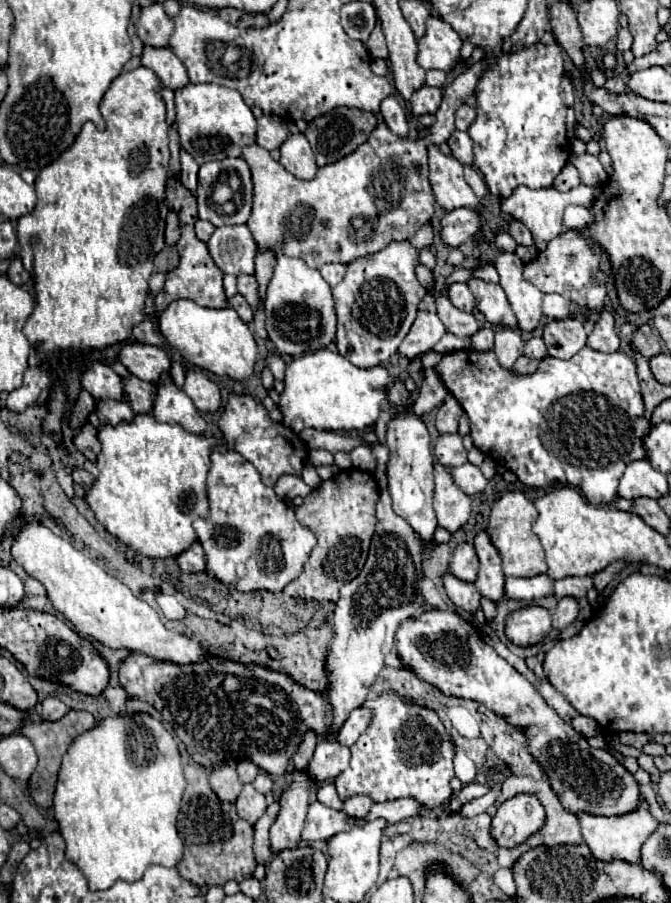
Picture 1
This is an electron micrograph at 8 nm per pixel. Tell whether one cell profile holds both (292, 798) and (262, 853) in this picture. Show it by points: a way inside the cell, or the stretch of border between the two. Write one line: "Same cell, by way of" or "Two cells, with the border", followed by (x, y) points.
Two cells, with the border (274, 854), (272, 854), (269, 845), (269, 829), (273, 826), (273, 823), (277, 818), (278, 812), (280, 811), (280, 798), (278, 796)

